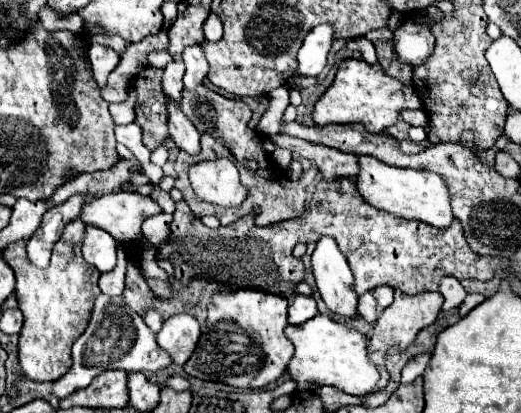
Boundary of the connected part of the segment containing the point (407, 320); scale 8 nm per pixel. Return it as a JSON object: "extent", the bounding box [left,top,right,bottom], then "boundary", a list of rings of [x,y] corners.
{"extent":[367,289,443,395],"boundary":[[[399,289],[395,291],[395,301],[393,301],[393,305],[387,307],[387,309],[383,309],[381,317],[377,319],[377,327],[375,327],[373,335],[371,335],[371,341],[369,341],[369,345],[371,345],[371,359],[375,361],[375,365],[377,365],[381,377],[379,383],[377,383],[367,395],[385,388],[390,381],[390,375],[385,366],[387,349],[393,347],[393,345],[395,345],[395,347],[401,347],[401,349],[407,349],[407,347],[415,341],[417,333],[419,333],[423,327],[431,325],[431,323],[437,319],[437,315],[439,315],[439,311],[441,311],[441,305],[443,305],[443,297],[441,297],[439,293],[423,293],[423,295],[419,293],[419,295],[411,297],[411,295],[403,295]]]}

